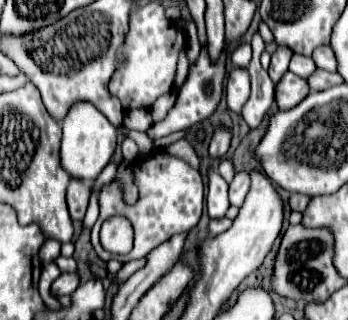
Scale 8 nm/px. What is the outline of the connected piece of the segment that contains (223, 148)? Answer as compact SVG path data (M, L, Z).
M218 129L214 131L212 139L210 139L210 145L208 145L208 155L212 159L222 159L230 147L230 137L232 133L228 129Z

